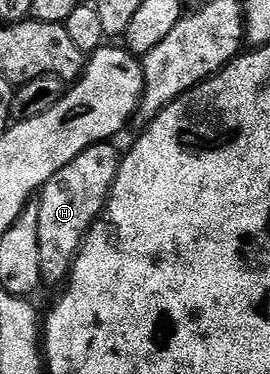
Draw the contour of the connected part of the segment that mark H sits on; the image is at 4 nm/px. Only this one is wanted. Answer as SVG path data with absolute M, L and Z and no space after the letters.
M112 143L90 146L86 151L82 151L82 155L70 159L70 163L66 163L66 167L62 167L62 171L58 171L54 175L54 179L50 179L44 184L44 188L39 190L38 252L42 258L42 275L47 284L58 284L57 286L59 286L71 273L72 264L76 261L76 253L80 249L85 235L92 230L92 224L100 218L100 213L106 207L122 160L121 150L116 150L114 146L115 144Z

